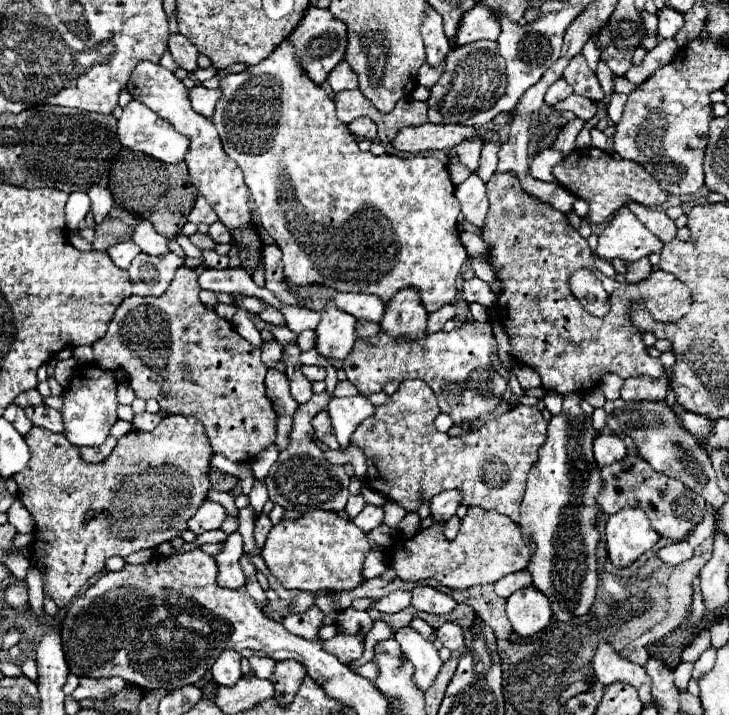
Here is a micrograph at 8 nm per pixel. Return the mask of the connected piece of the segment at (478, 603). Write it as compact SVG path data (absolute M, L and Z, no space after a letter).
M492 584L472 586L472 588L466 588L466 590L452 590L452 588L444 586L440 590L450 594L458 604L472 606L480 614L484 624L488 624L498 638L510 636L512 628L510 628L510 620L506 616L506 600L496 596Z

